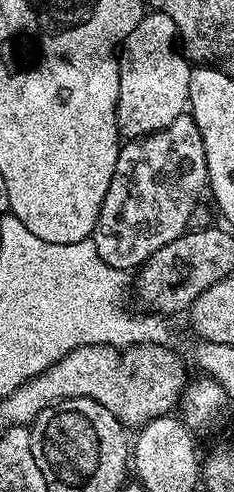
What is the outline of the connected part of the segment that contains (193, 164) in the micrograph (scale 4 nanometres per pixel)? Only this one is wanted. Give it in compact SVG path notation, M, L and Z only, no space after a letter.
M190 115L174 119L170 127L145 137L128 139L120 146L120 154L114 163L114 175L110 187L106 187L106 199L102 199L100 214L96 220L96 230L91 241L98 247L98 255L110 263L110 267L125 271L136 271L149 261L166 243L174 243L189 228L192 210L197 208L196 196L205 192L208 184L208 168L204 155L204 144Z

